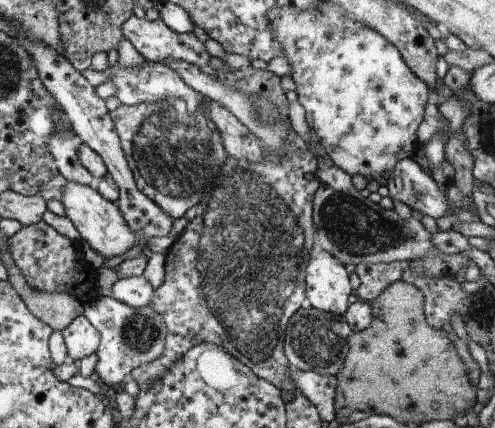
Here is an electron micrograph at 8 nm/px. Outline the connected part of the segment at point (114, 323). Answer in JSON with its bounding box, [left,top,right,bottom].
[83,297,168,386]

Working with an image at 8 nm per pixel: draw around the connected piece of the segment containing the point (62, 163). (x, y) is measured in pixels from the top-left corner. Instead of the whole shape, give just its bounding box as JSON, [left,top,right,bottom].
[48,126,98,189]

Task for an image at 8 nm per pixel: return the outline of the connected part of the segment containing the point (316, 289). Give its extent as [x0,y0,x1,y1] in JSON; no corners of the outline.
[305,247,354,316]

